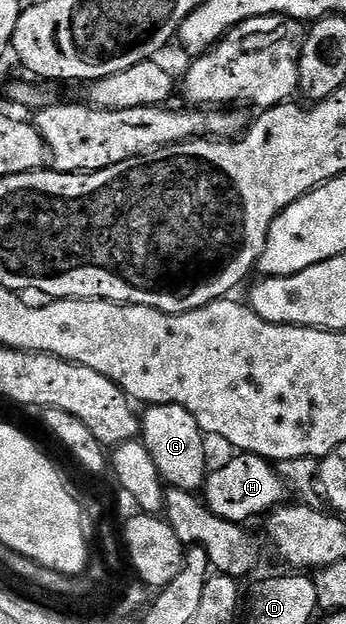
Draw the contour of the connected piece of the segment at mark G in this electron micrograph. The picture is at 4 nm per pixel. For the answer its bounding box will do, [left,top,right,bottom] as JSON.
[141,405,209,493]

